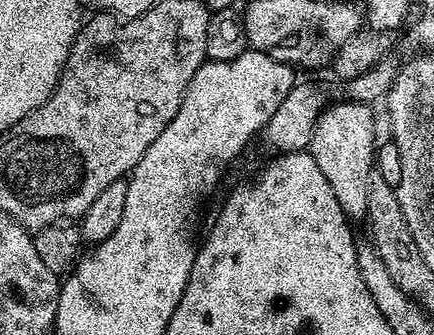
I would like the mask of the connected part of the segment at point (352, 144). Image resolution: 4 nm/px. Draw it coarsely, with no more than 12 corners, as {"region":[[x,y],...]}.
{"region":[[332,103],[311,156],[351,221],[367,213],[377,150],[365,103]]}

